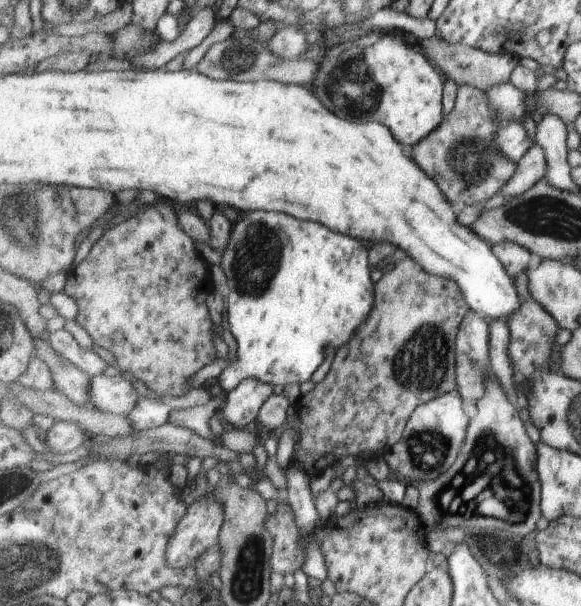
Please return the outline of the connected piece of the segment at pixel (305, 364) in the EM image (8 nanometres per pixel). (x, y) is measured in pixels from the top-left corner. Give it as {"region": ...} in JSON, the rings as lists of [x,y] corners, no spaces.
{"region":[[[249,212],[243,220],[233,222],[228,246],[222,250],[220,266],[227,278],[228,293],[225,298],[228,302],[228,326],[237,342],[235,362],[228,362],[228,367],[219,376],[222,388],[228,393],[249,377],[258,378],[275,386],[279,386],[279,384],[282,386],[285,386],[285,384],[301,384],[301,382],[311,380],[311,376],[323,364],[323,360],[327,356],[327,348],[335,348],[337,353],[337,350],[347,344],[353,338],[353,335],[356,335],[356,332],[360,330],[361,326],[367,323],[368,316],[371,315],[372,308],[375,306],[376,285],[371,280],[367,246],[363,242],[359,242],[359,240],[353,240],[351,236],[341,236],[337,232],[331,232],[327,226],[323,226],[319,222],[297,220],[297,218],[281,214],[281,212]]]}

